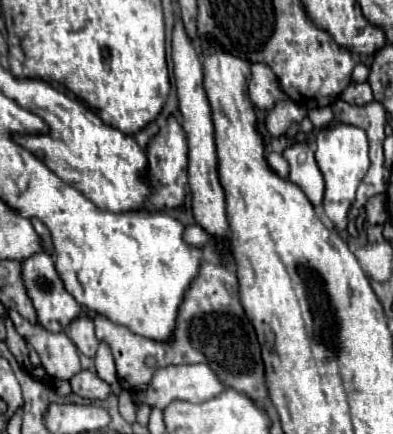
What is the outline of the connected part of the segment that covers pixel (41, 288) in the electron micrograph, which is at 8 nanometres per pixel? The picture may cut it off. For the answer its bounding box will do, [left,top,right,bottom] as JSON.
[21,252,81,332]

